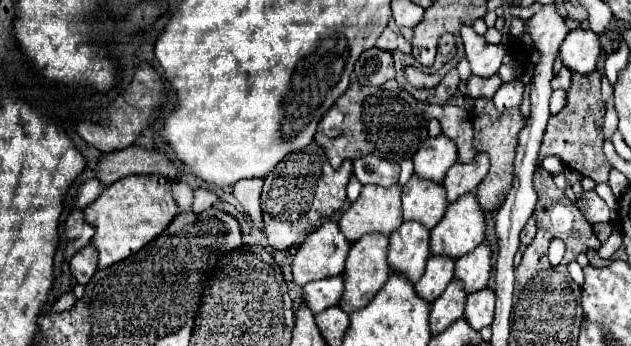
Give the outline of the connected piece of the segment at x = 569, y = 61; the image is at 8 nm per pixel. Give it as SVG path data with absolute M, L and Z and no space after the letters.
M583 28L569 30L559 48L561 64L567 70L579 72L579 74L593 72L597 66L599 54L601 54L599 36L591 30L583 30Z

